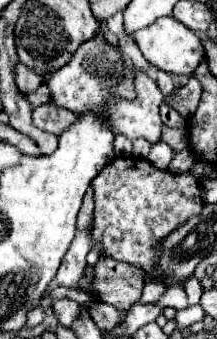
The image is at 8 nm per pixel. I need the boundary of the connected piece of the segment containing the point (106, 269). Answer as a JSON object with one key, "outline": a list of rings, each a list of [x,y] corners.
{"outline":[[[100,256],[94,266],[94,288],[98,300],[114,306],[120,312],[126,312],[142,296],[146,276],[138,268],[130,268],[108,256]]]}

